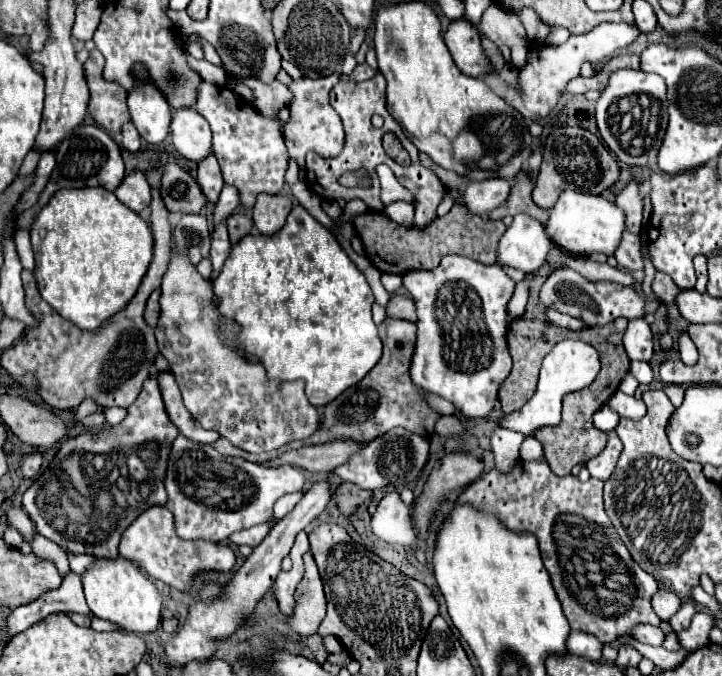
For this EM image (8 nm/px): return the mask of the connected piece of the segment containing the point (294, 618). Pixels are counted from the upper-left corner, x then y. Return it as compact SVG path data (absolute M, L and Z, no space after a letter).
M310 552L304 554L306 574L296 590L296 610L288 618L288 624L300 636L310 636L318 630L320 622L326 616L326 596L322 588L322 580L316 568L316 562Z

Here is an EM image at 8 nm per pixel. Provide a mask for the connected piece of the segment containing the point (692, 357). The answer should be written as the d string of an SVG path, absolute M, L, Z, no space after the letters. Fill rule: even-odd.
M682 332L680 338L678 338L678 346L680 346L680 358L684 364L694 364L698 360L698 352L696 352L696 346L694 342L690 340L688 332Z

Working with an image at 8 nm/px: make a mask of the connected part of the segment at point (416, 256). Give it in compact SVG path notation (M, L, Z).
M452 206L452 210L442 216L442 218L434 218L428 226L424 228L416 228L416 226L400 226L396 222L392 222L384 212L364 212L360 216L354 216L352 220L358 236L364 242L366 248L366 256L370 258L370 262L380 270L380 272L390 272L390 274L406 274L406 270L432 270L440 264L440 260L448 254L464 255L486 265L496 263L496 244L498 238L502 238L506 226L504 222L486 222L482 216L470 212L466 206Z

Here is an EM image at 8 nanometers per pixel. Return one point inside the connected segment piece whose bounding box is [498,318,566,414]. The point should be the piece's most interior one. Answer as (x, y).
(517, 389)

